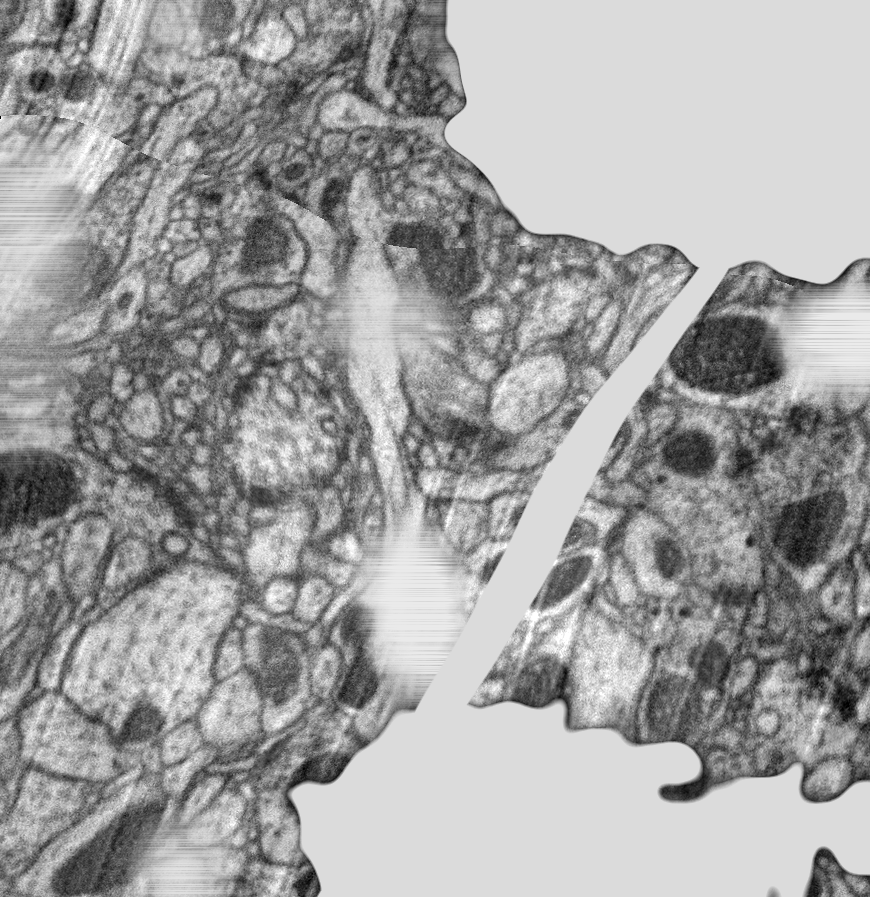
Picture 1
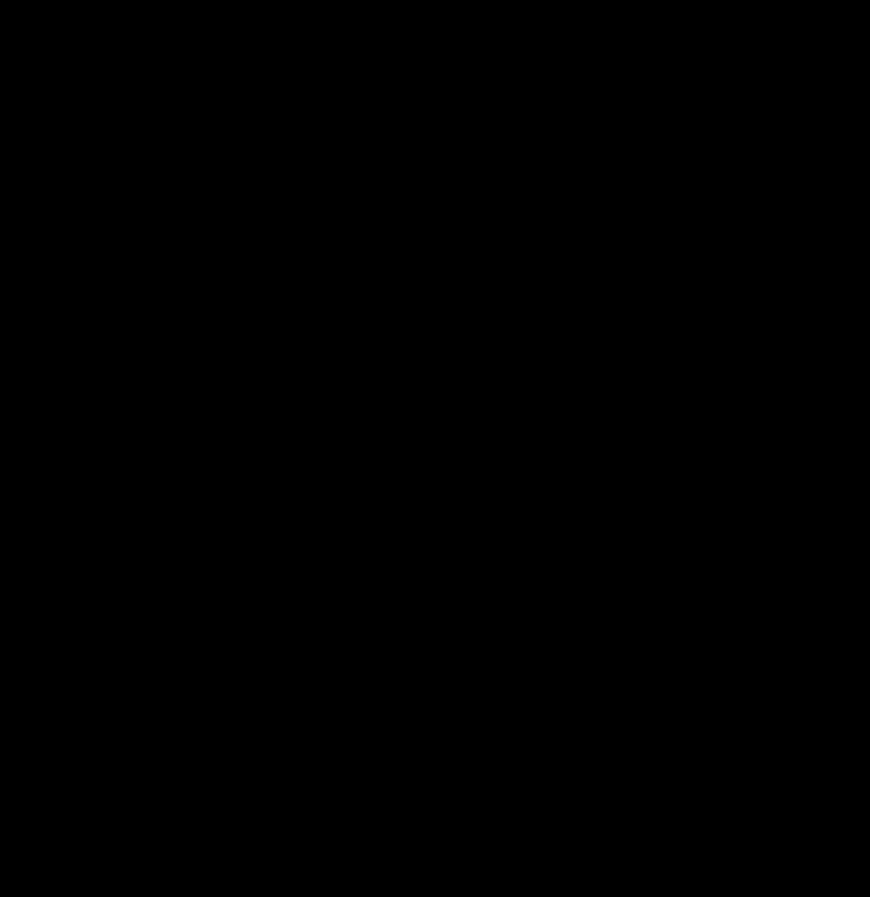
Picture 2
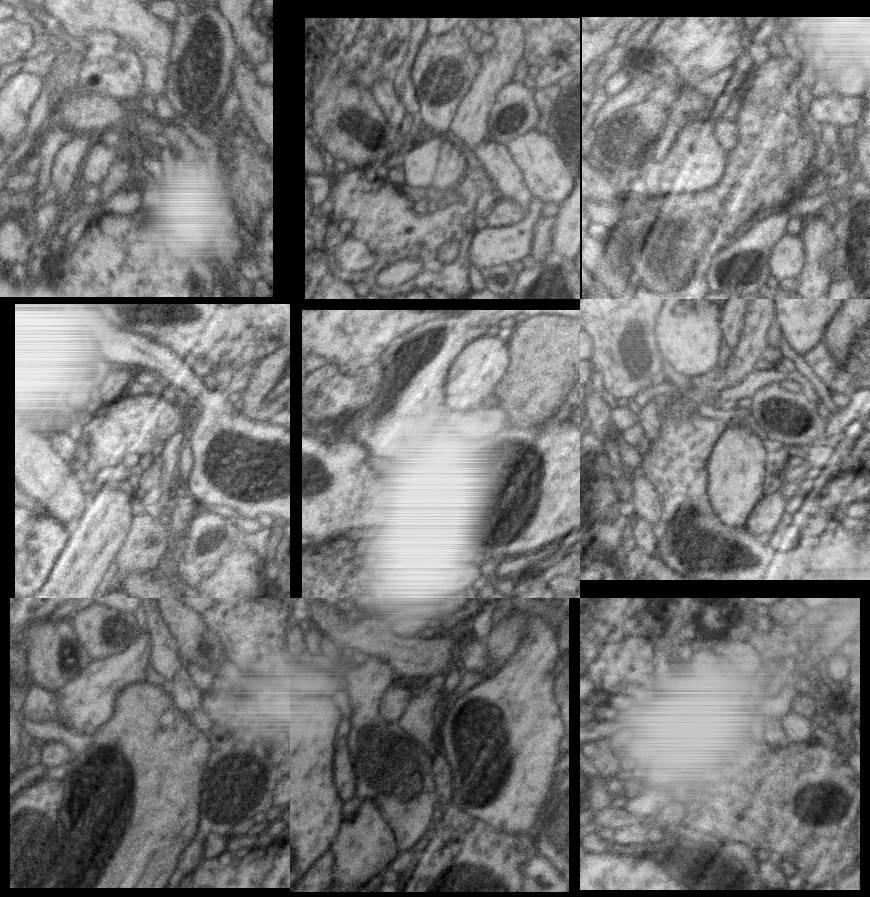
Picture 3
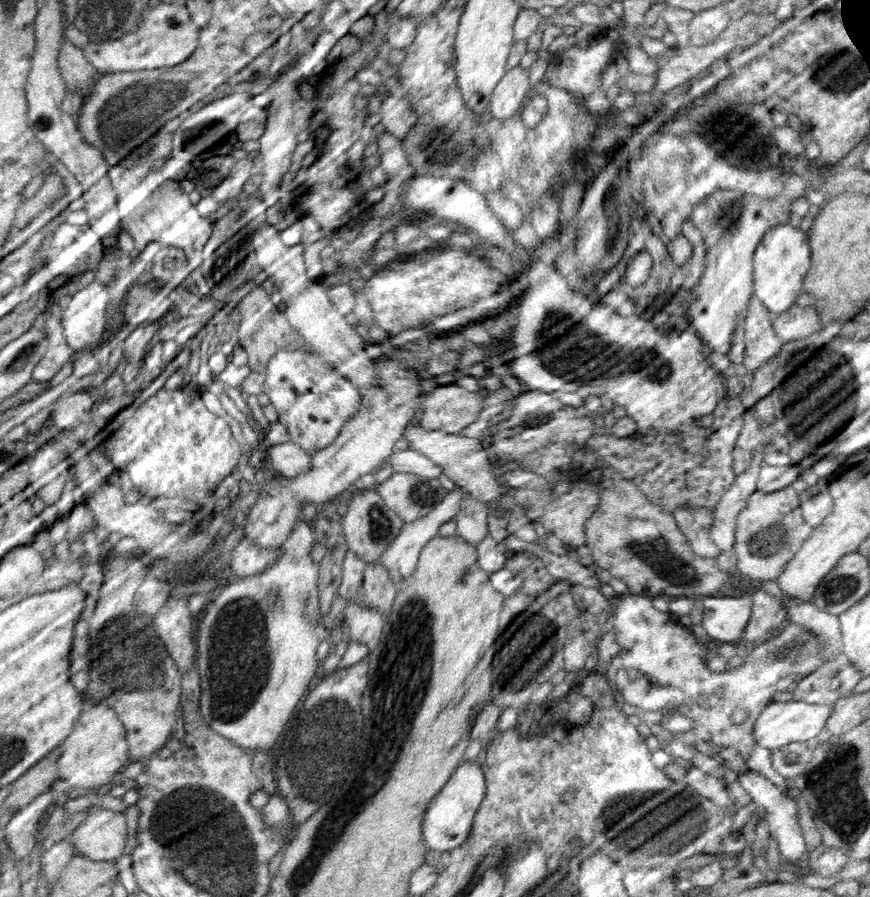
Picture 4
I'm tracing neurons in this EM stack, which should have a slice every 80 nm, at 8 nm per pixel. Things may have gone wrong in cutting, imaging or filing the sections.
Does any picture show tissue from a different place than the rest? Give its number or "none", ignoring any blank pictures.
none

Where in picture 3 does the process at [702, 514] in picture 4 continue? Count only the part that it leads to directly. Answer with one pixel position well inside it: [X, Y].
[393, 109]

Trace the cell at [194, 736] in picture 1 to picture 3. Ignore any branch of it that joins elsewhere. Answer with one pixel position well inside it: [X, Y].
[314, 883]

